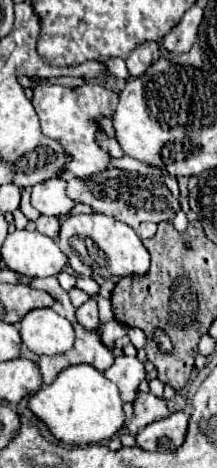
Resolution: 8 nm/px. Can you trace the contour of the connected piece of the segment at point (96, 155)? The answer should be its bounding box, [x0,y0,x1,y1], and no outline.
[32,83,118,177]

